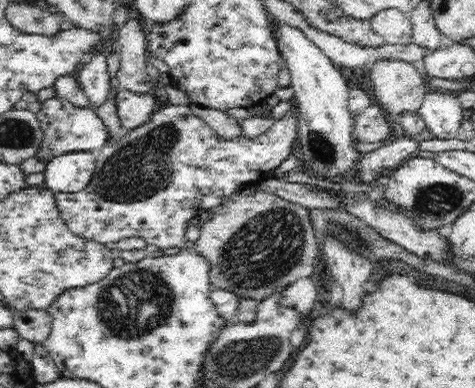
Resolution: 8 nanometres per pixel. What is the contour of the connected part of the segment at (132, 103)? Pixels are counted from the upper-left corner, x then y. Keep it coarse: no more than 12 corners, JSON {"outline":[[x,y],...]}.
{"outline":[[112,93],[120,124],[133,129],[155,109],[152,94]]}

